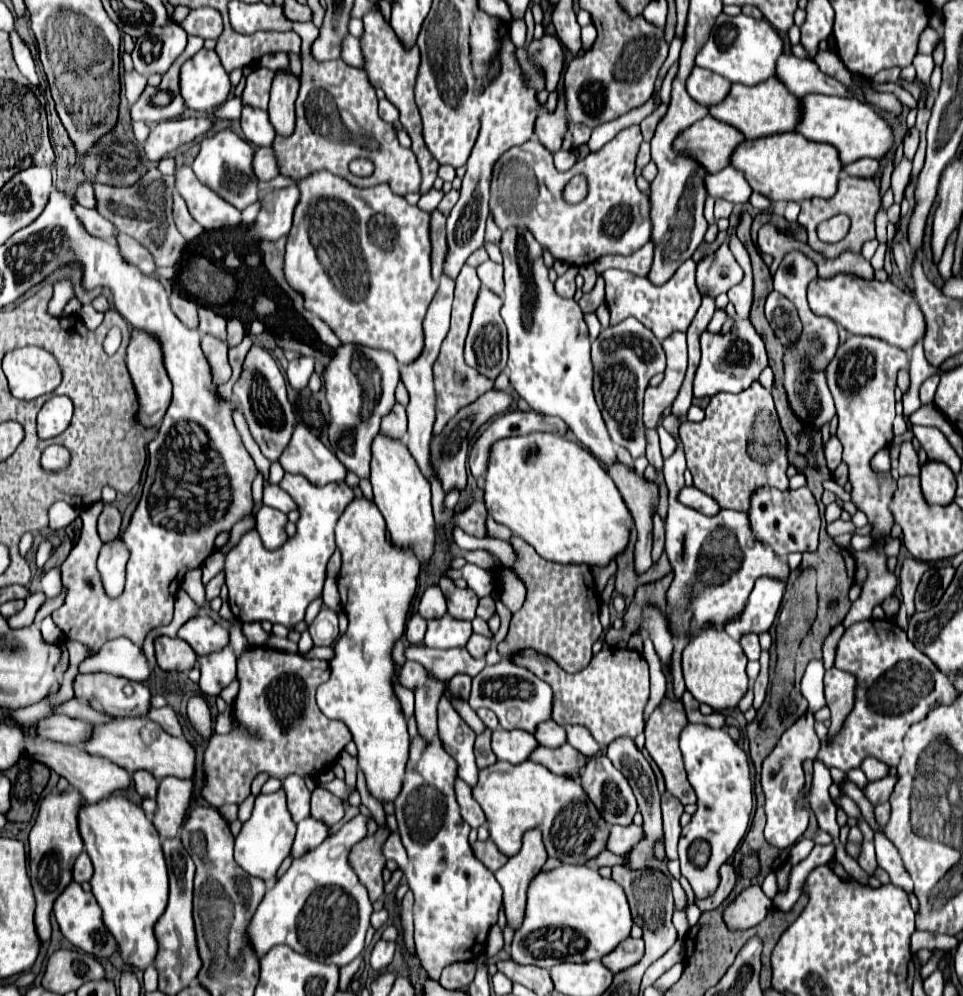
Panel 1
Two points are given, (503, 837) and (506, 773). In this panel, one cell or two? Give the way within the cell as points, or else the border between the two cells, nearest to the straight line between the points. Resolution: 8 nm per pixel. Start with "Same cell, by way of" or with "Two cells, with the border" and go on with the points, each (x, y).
Same cell, by way of (502, 805)

